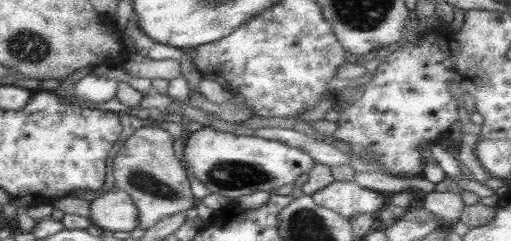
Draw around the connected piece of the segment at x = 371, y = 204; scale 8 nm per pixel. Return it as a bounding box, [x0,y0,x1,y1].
[312,181,387,219]

